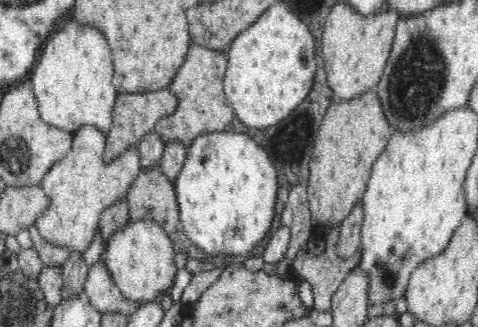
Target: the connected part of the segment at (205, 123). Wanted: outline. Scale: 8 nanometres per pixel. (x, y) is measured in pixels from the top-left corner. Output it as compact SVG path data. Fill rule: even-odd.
M192 44L184 64L176 70L170 82L170 90L176 96L176 110L162 115L156 122L155 130L163 138L181 142L188 151L189 144L200 134L208 131L226 131L231 128L235 117L232 105L225 98L223 87L224 72L227 66L226 52L212 48L202 48Z

